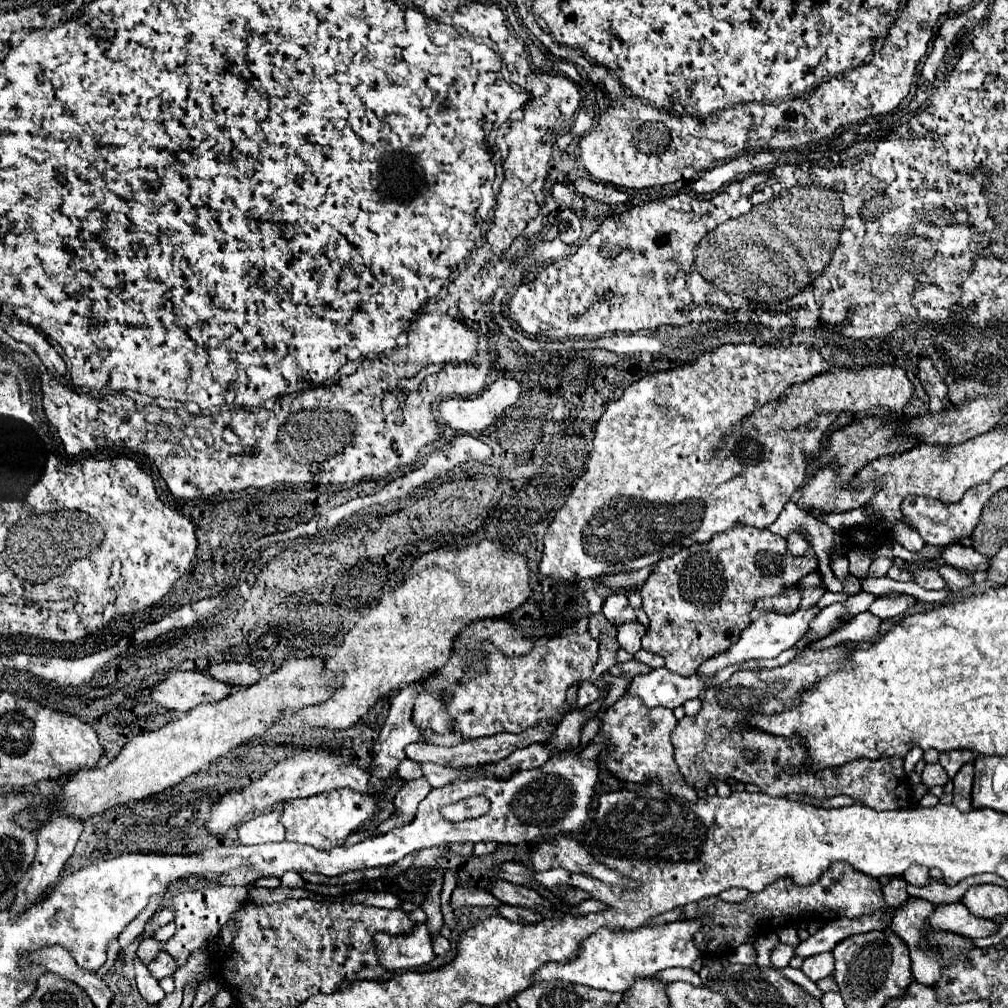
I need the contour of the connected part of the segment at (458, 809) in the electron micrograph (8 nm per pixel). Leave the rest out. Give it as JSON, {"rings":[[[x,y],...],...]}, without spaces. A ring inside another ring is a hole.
{"rings":[[[475,795],[475,797],[469,797],[469,799],[457,801],[453,805],[445,805],[441,809],[441,815],[443,815],[443,819],[457,823],[457,821],[481,817],[489,811],[489,807],[491,807],[491,801],[485,795]]]}

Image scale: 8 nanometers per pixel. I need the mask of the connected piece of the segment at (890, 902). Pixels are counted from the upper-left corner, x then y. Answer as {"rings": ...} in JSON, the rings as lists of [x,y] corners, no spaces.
{"rings":[[[893,877],[893,879],[889,879],[887,885],[883,885],[883,899],[885,899],[887,907],[897,907],[899,903],[903,903],[907,899],[905,887],[907,887],[907,883],[901,877]]]}

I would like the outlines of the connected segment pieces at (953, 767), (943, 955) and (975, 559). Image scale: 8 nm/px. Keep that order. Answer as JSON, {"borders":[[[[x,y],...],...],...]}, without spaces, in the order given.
{"borders":[[[[949,751],[949,753],[941,753],[939,757],[939,763],[943,765],[943,769],[951,779],[965,763],[971,763],[971,761],[975,761],[975,755],[971,751]]],[[[911,899],[905,907],[897,909],[897,915],[893,915],[893,923],[891,923],[891,931],[901,937],[905,941],[905,945],[909,947],[909,955],[911,955],[911,973],[913,979],[921,985],[937,985],[939,979],[943,977],[943,969],[949,969],[955,965],[955,961],[959,959],[959,955],[967,955],[975,945],[971,939],[963,937],[963,935],[955,935],[951,931],[941,931],[941,929],[933,929],[927,925],[929,915],[935,911],[935,905],[925,901],[925,899]]],[[[951,543],[943,549],[941,559],[947,565],[953,565],[957,569],[969,569],[969,571],[987,571],[989,569],[989,557],[977,553],[973,547],[963,547],[959,543]]]]}

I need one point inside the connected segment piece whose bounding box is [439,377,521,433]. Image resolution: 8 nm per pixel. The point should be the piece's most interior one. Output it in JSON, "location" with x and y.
{"location":[473,415]}

